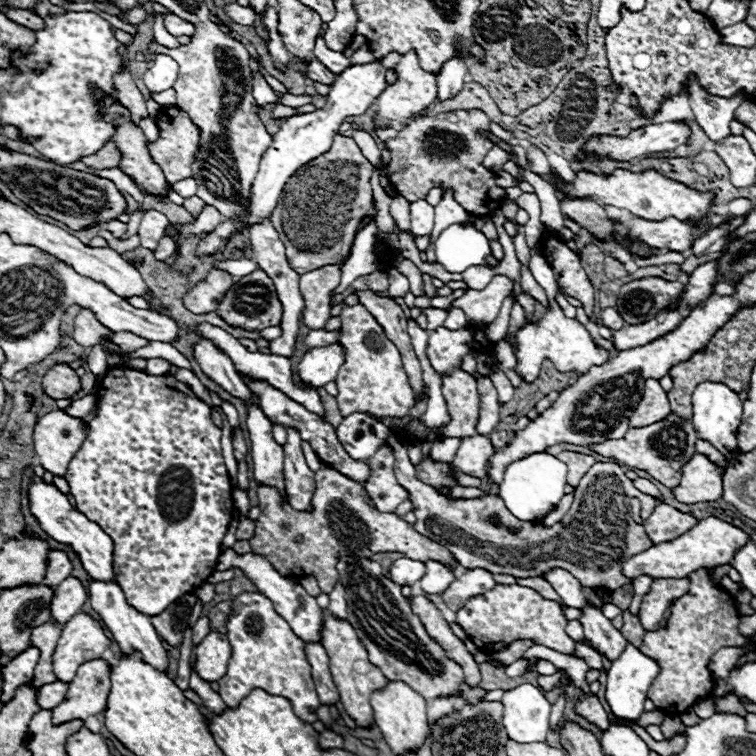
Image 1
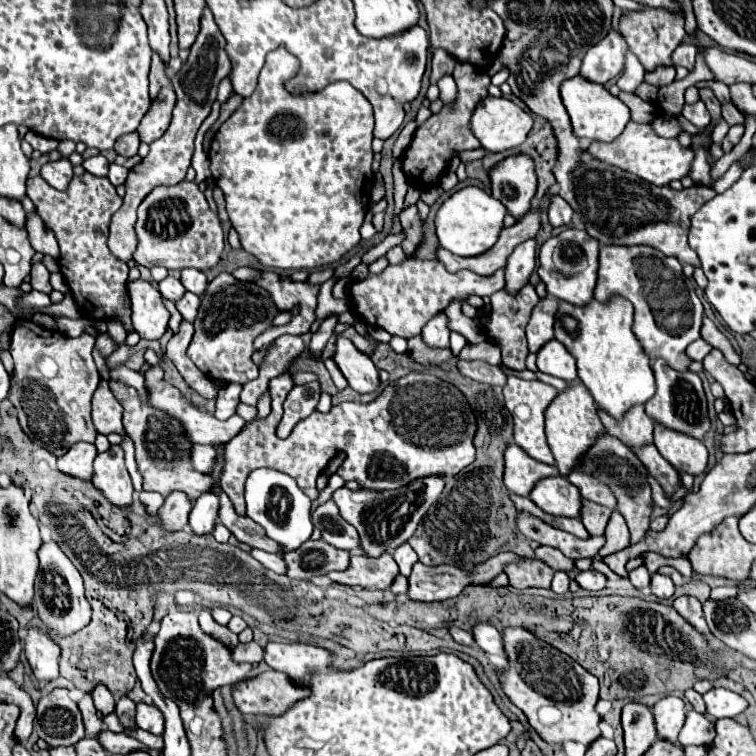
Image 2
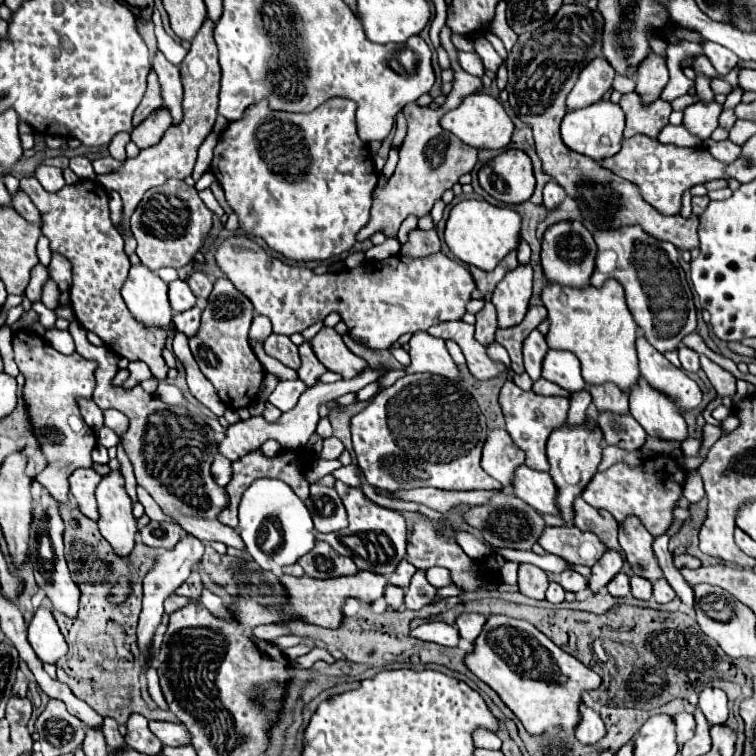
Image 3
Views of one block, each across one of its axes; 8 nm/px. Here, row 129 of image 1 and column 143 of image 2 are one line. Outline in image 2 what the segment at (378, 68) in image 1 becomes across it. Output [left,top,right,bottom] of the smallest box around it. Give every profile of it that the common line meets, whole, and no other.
[130,280,168,340]

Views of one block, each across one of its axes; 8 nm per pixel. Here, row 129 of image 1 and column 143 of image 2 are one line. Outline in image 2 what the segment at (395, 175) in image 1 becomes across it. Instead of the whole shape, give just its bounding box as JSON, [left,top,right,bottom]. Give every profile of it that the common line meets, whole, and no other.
[110,380,214,500]

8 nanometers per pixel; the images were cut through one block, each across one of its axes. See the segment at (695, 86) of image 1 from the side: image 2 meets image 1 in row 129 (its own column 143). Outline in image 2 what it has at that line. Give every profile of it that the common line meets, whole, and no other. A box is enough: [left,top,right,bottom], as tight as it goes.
[136,702,164,734]

